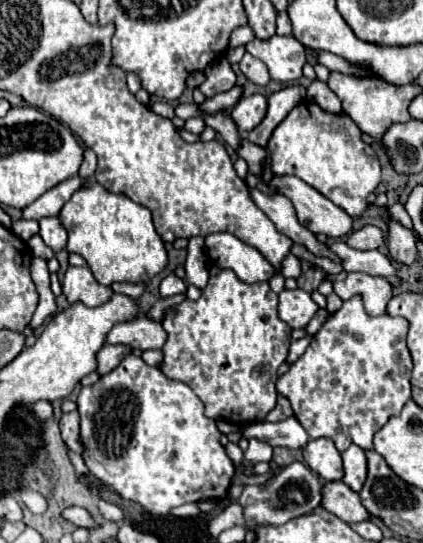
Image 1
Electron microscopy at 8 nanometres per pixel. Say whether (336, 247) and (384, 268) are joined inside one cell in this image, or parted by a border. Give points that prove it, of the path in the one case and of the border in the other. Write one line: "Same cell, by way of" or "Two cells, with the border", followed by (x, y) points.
Same cell, by way of (360, 258)

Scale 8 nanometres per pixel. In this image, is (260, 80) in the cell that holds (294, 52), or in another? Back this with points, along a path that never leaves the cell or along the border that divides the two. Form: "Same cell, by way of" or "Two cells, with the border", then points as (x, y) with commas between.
Two cells, with the border (246, 51), (249, 52), (249, 54), (252, 54), (253, 56), (259, 58), (261, 62), (265, 63), (265, 66), (269, 69), (271, 80)

